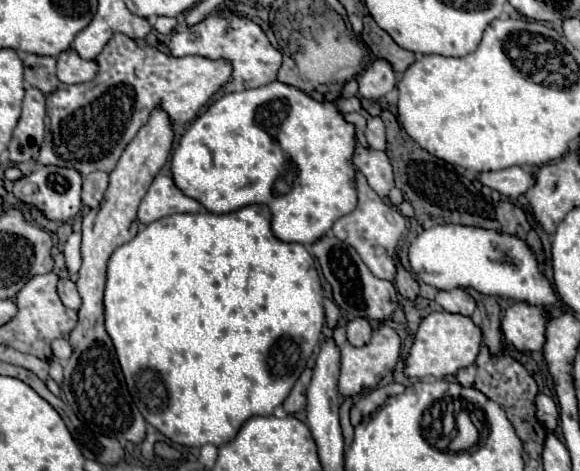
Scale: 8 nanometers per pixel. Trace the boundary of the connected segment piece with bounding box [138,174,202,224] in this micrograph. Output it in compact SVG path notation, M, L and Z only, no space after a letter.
M158 174L154 182L150 184L146 196L140 202L138 220L142 224L150 224L154 220L160 220L168 214L178 212L200 212L202 204L190 196L186 196L170 176Z

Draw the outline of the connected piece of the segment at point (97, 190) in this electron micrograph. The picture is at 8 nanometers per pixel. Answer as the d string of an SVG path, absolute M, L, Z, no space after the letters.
M92 172L84 176L82 184L82 202L88 208L96 208L104 196L104 190L108 188L108 174L106 172Z

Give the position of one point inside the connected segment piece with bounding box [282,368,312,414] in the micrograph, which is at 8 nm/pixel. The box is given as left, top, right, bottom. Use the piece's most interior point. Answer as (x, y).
(296, 401)

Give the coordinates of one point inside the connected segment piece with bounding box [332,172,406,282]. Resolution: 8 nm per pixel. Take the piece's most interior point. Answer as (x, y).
(374, 229)

